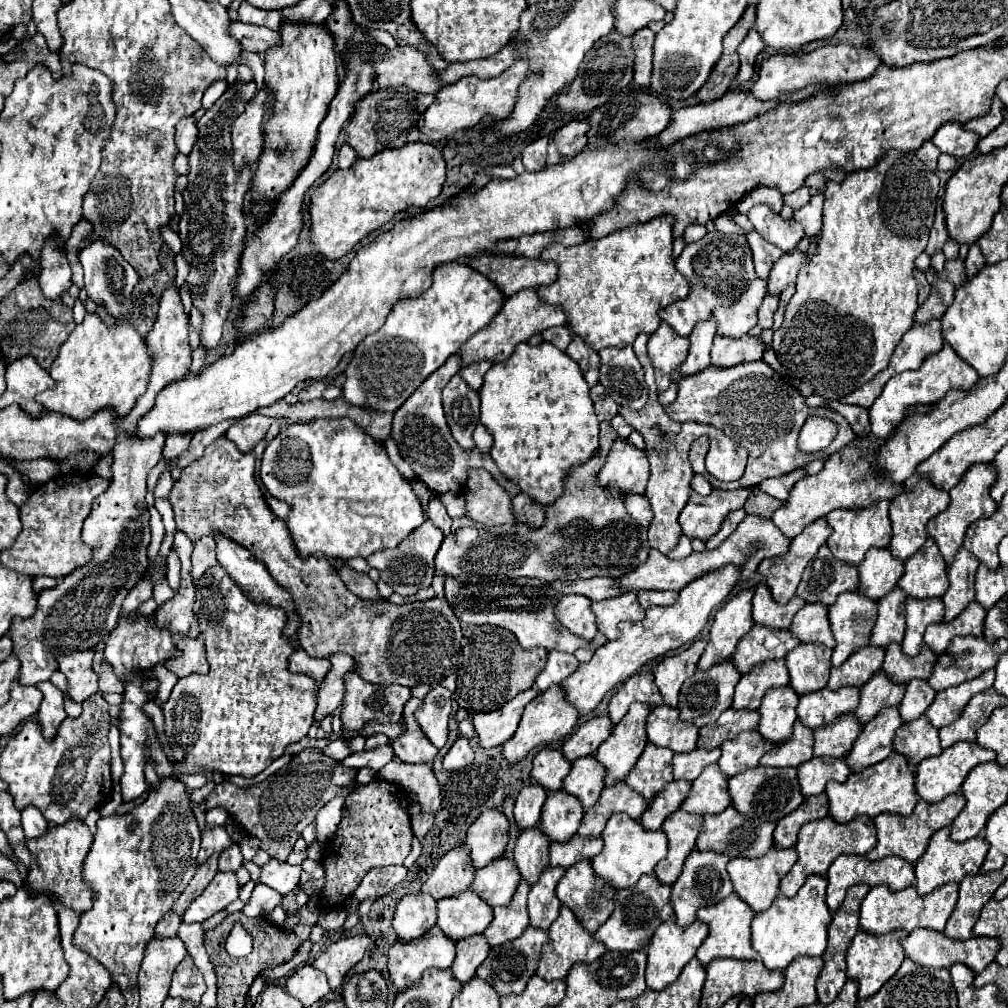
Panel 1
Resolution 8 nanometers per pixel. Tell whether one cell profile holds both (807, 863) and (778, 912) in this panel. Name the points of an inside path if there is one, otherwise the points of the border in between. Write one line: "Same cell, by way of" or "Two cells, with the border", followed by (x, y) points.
Two cells, with the border (780, 894), (788, 898), (795, 897), (810, 876), (816, 874), (826, 876)

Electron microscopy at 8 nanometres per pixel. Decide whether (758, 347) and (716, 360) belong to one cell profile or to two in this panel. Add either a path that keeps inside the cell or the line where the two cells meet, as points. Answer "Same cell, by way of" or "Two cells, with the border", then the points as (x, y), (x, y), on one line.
Same cell, by way of (737, 347)

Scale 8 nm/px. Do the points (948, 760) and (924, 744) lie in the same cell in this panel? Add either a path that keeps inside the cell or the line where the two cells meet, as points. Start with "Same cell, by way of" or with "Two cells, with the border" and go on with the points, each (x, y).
Two cells, with the border (915, 770), (919, 766), (919, 763), (923, 761), (923, 759), (929, 757), (936, 757), (937, 755), (940, 755), (944, 750)

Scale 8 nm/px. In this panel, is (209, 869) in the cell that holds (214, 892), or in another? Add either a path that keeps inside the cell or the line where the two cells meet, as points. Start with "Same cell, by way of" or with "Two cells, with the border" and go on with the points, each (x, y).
Two cells, with the border (182, 916), (187, 907), (201, 895), (205, 887), (213, 880), (218, 871)

